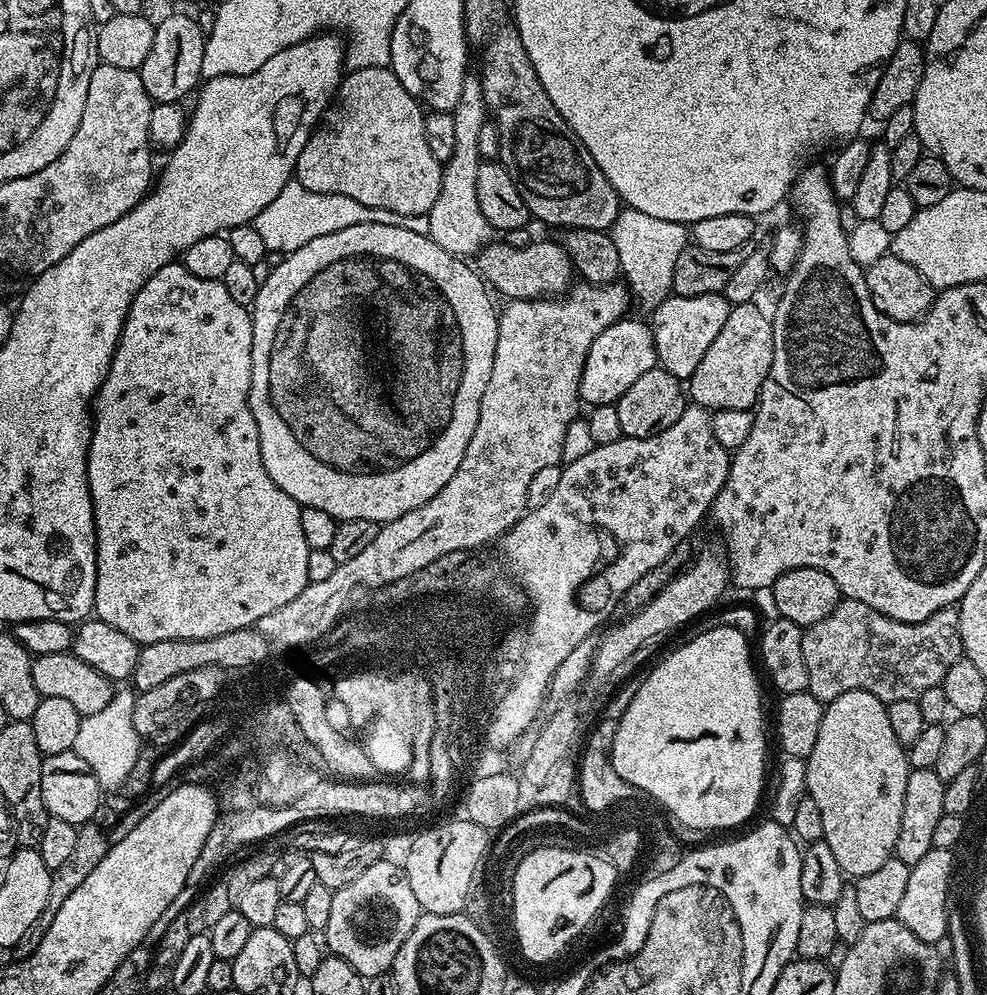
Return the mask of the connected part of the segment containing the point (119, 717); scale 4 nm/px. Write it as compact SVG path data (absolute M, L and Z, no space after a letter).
M120 686L113 691L110 702L106 702L103 710L98 710L98 714L90 714L89 716L80 717L80 725L78 726L78 738L74 741L74 750L78 754L78 758L82 758L86 762L86 766L90 766L90 770L94 770L94 778L98 778L101 789L108 788L119 789L125 782L127 775L134 768L134 762L138 761L138 754L142 747L142 738L138 734L138 730L134 730L134 702L137 693L131 687Z

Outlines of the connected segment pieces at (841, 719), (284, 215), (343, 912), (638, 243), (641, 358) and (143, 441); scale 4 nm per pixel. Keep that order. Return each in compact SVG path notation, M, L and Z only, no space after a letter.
M850 690L827 704L822 718L822 726L818 729L818 742L814 742L814 750L810 750L810 754L806 758L806 786L808 796L818 805L818 810L822 813L823 840L826 842L826 846L830 846L834 859L838 861L838 866L844 872L845 877L855 878L871 874L872 871L878 870L878 866L882 866L882 862L893 859L898 842L898 826L902 826L902 798L906 794L906 778L909 771L907 751L894 736L894 729L890 726L888 705L884 701L874 698L874 694L866 694L866 690Z
M295 178L282 186L282 194L262 210L254 221L262 242L266 242L269 253L287 254L306 246L306 242L314 242L314 238L322 238L322 234L334 234L338 230L346 230L346 226L362 226L363 224L381 224L382 226L402 226L402 230L414 230L414 234L428 234L427 216L414 214L398 214L394 210L378 210L370 206L362 206L354 202L354 198L346 198L342 194L318 194L314 190L306 190Z
M388 858L374 862L354 882L334 891L330 922L326 922L322 939L331 955L350 962L362 977L382 976L391 969L402 942L414 930L422 909L403 867Z
M621 207L618 218L610 229L610 235L618 250L618 262L629 293L645 308L645 313L652 313L672 292L674 265L678 254L690 244L690 228L687 224L666 222L666 218L654 218L651 214L642 214L642 210Z
M625 318L614 326L602 330L586 354L586 362L580 379L580 399L585 405L615 404L634 386L637 378L642 378L646 370L657 367L656 347L651 327L640 320Z
M173 262L162 266L158 274L154 274L138 290L134 302L128 311L128 317L124 323L124 329L120 331L120 341L112 355L112 361L108 367L106 378L102 386L97 390L94 397L94 419L92 422L92 441L88 447L88 485L90 486L90 498L92 499L92 509L94 510L94 526L96 527L96 589L94 590L94 602L96 603L94 612L102 622L114 626L114 630L122 630L129 638L134 638L136 643L143 646L150 642L166 642L167 640L197 640L198 638L218 638L218 634L230 634L230 630L242 630L253 627L266 614L274 614L278 606L286 606L286 602L298 598L302 590L308 585L308 575L306 574L306 558L310 549L306 546L306 537L302 535L302 522L300 521L301 505L297 504L286 490L279 488L270 478L266 466L262 462L260 453L260 443L258 442L258 426L254 422L254 414L248 405L248 391L252 381L252 314L249 309L238 306L234 298L230 298L230 293L226 291L223 280L207 280L198 278L195 274L190 274L183 263Z

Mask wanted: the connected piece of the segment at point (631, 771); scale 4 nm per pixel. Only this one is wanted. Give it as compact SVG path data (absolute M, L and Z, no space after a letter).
M703 629L689 644L676 648L665 660L660 660L649 672L646 672L642 686L638 686L638 694L626 706L626 714L618 722L618 734L614 734L612 747L612 765L614 770L630 786L644 791L660 805L669 817L671 815L680 824L688 828L697 828L700 832L712 832L715 828L736 828L744 824L756 812L760 804L760 795L764 792L764 759L768 756L768 740L764 737L764 712L760 709L760 684L756 681L756 672L752 669L754 656L748 653L749 637L743 636L734 629Z

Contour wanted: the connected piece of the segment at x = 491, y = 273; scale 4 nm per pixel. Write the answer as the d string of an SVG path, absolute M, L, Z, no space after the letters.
M540 238L533 239L524 248L503 242L490 242L480 249L474 264L485 285L493 293L501 292L508 300L555 298L568 291L573 283L572 276L574 277L574 269L563 243L556 241L555 244L552 240Z

